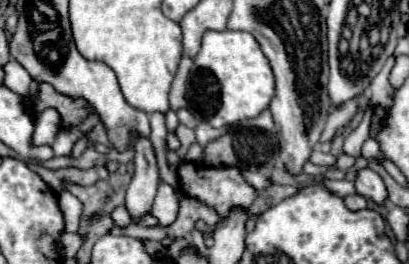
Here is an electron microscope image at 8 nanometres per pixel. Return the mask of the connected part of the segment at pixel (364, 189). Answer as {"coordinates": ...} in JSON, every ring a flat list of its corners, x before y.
{"coordinates":[[368,167,362,169,362,171,358,171,356,191,358,191,358,195,362,195,366,199,372,199,378,205,384,205,386,203,386,185,380,179,380,175,374,173]]}

